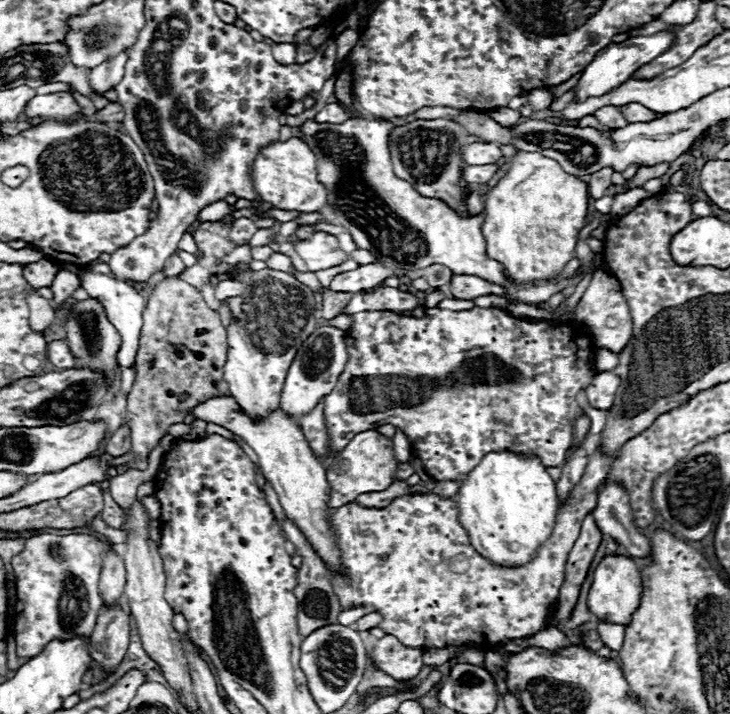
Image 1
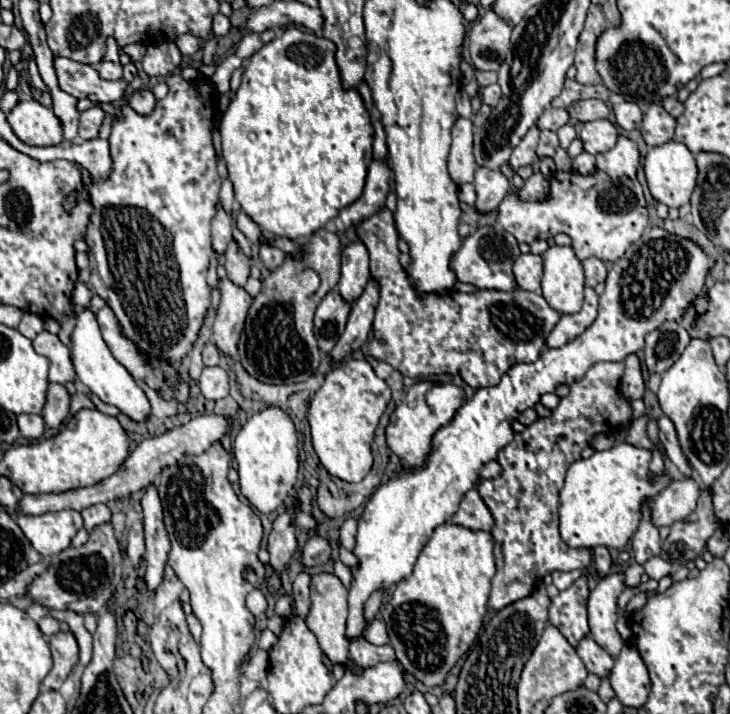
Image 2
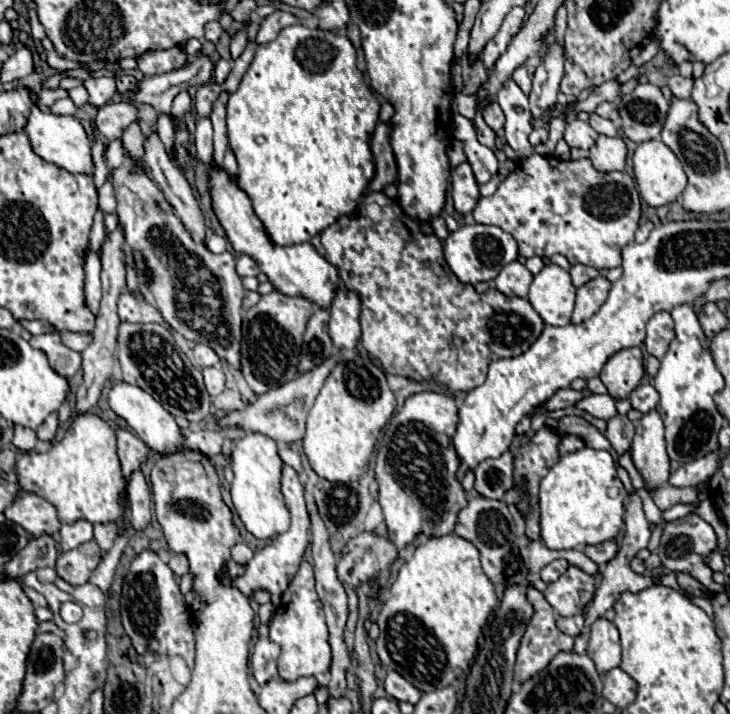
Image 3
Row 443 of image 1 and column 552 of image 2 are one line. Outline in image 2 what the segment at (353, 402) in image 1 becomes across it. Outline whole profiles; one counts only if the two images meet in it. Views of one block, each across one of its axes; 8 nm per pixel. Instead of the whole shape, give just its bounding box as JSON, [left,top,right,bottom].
[478,286,632,612]

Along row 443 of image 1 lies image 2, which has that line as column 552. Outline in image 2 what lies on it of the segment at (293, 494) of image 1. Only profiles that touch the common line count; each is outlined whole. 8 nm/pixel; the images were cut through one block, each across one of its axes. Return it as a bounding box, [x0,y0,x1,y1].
[542,246,584,314]

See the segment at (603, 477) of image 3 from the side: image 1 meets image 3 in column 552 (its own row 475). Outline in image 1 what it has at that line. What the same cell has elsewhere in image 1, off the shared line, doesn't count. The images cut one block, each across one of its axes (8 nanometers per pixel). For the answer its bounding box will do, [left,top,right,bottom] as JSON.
[456,450,558,566]

